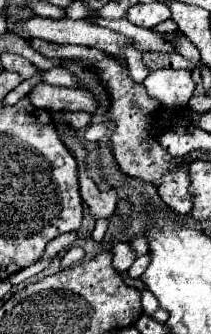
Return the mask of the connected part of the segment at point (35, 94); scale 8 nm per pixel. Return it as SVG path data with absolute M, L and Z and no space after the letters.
M37 84L29 92L31 104L37 108L47 108L51 112L69 110L69 112L89 112L93 114L99 108L97 98L87 90L71 90L49 84Z

